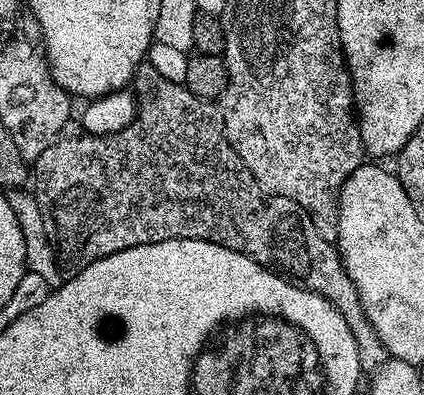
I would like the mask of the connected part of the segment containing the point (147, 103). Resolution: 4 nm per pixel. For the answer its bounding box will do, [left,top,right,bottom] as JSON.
[31,63,387,375]

